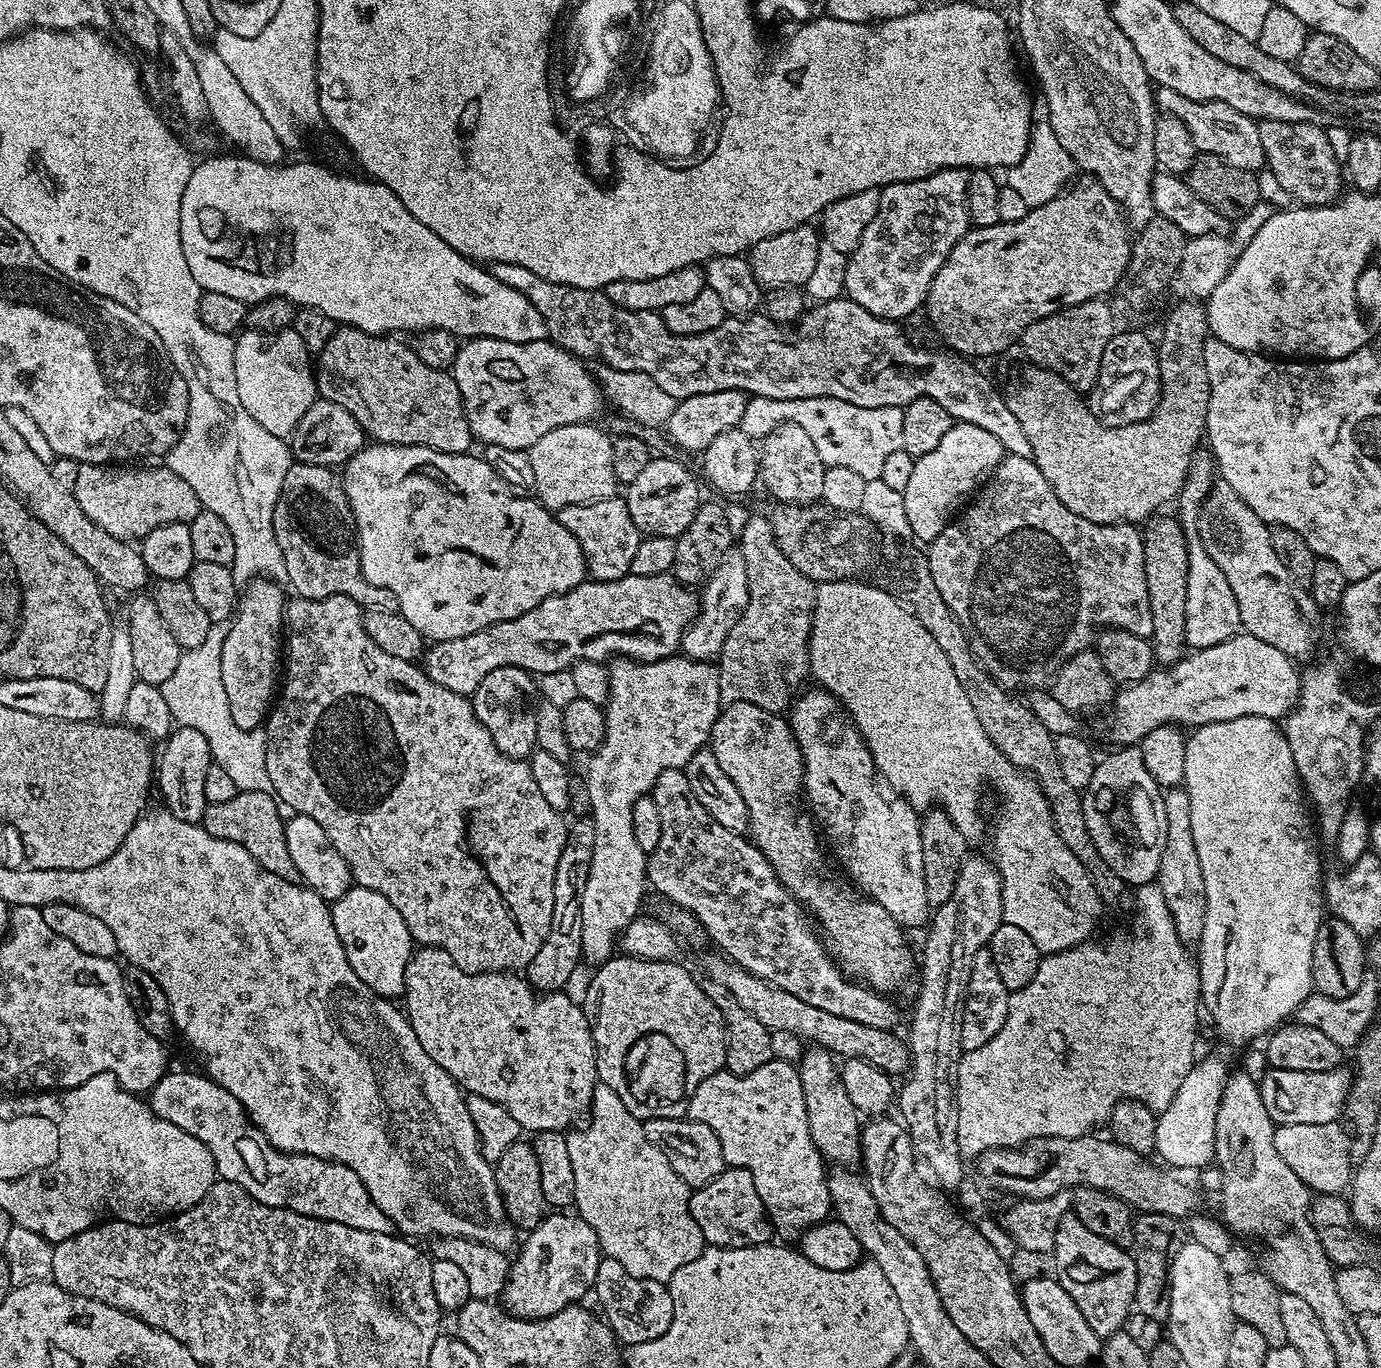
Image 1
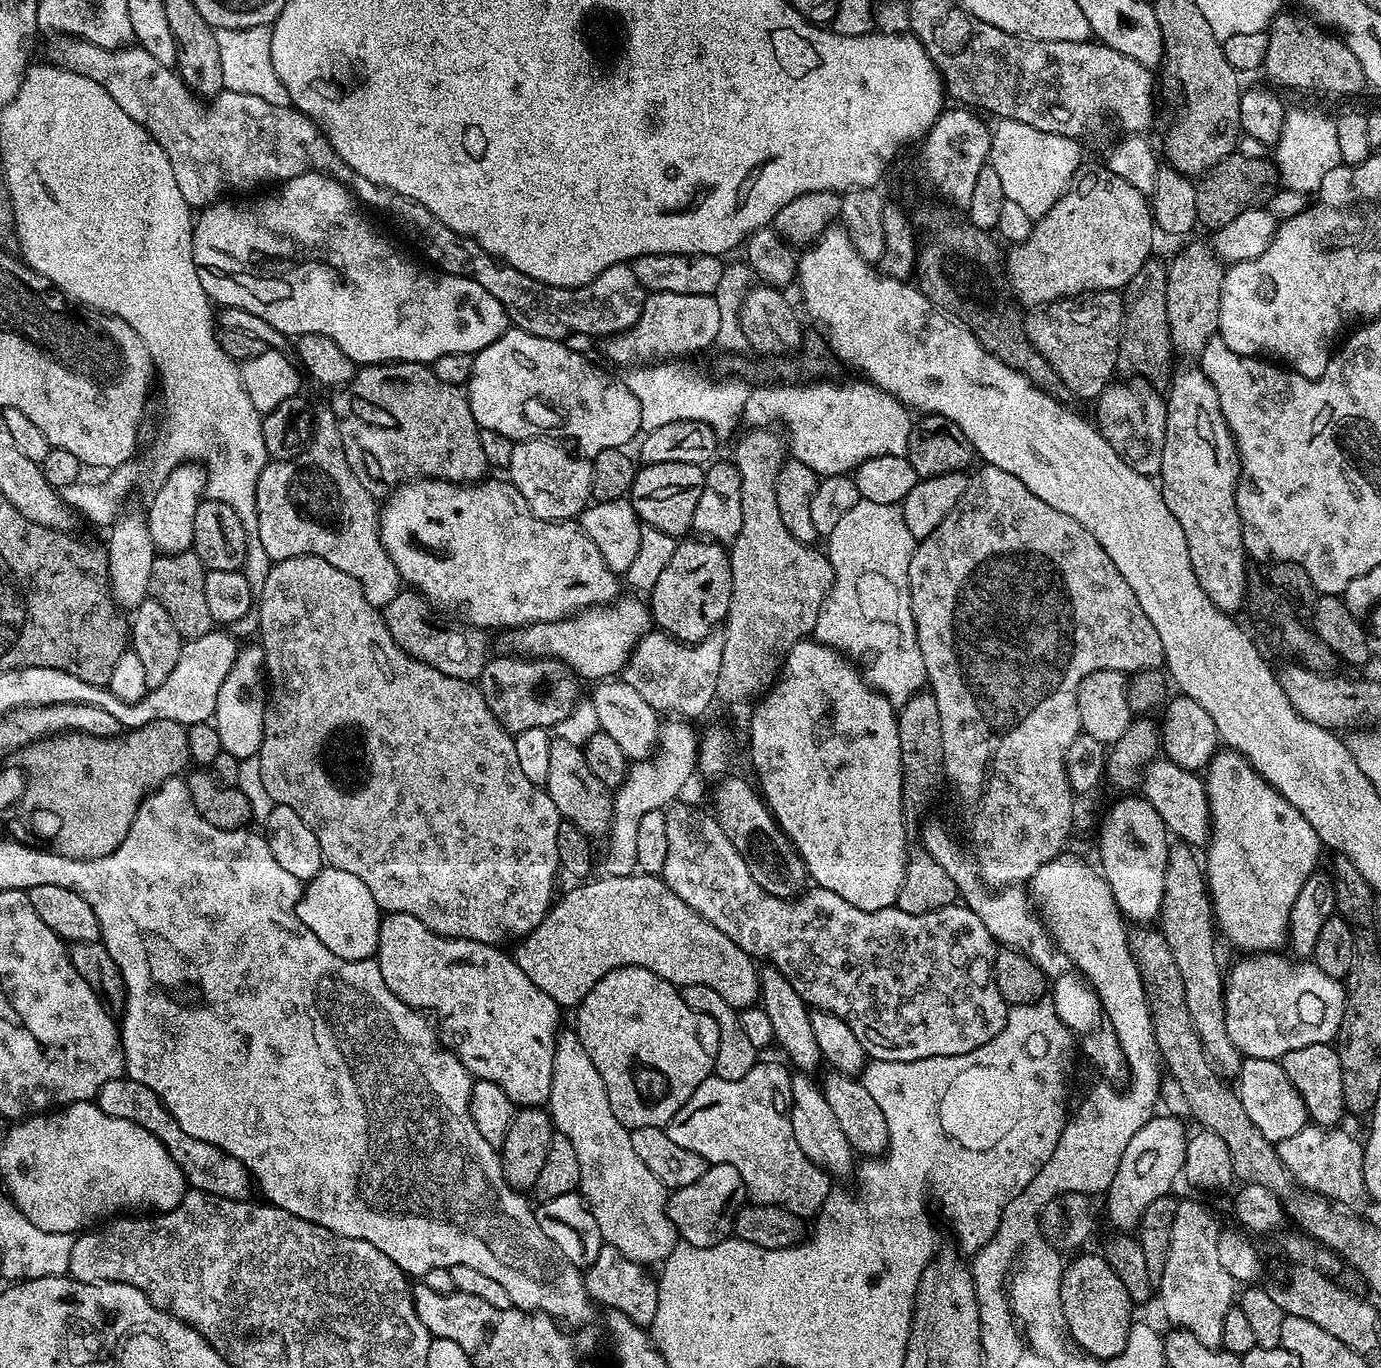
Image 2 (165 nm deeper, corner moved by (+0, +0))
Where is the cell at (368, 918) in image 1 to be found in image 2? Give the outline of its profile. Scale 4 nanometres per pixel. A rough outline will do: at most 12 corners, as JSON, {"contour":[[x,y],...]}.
{"contour":[[327,866],[296,913],[330,954],[375,957],[382,913],[355,874]]}

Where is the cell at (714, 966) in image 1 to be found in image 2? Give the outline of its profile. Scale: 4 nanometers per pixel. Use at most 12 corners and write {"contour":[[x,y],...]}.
{"contour":[[659,875],[577,883],[515,945],[561,1009],[610,970],[710,986],[758,964]]}

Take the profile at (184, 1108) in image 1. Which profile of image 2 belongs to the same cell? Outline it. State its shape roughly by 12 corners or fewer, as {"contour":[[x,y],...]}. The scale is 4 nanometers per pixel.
{"contour":[[142,1082],[102,1086],[100,1109],[154,1134],[197,1192],[248,1200],[242,1162],[190,1138]]}

